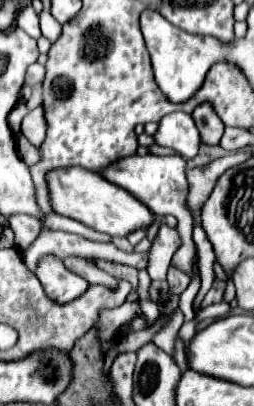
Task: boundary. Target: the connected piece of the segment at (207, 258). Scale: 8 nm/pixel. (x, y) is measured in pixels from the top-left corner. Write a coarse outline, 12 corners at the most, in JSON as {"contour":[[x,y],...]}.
{"contour":[[199,224],[193,228],[201,288],[195,296],[197,310],[213,284],[215,254]]}

